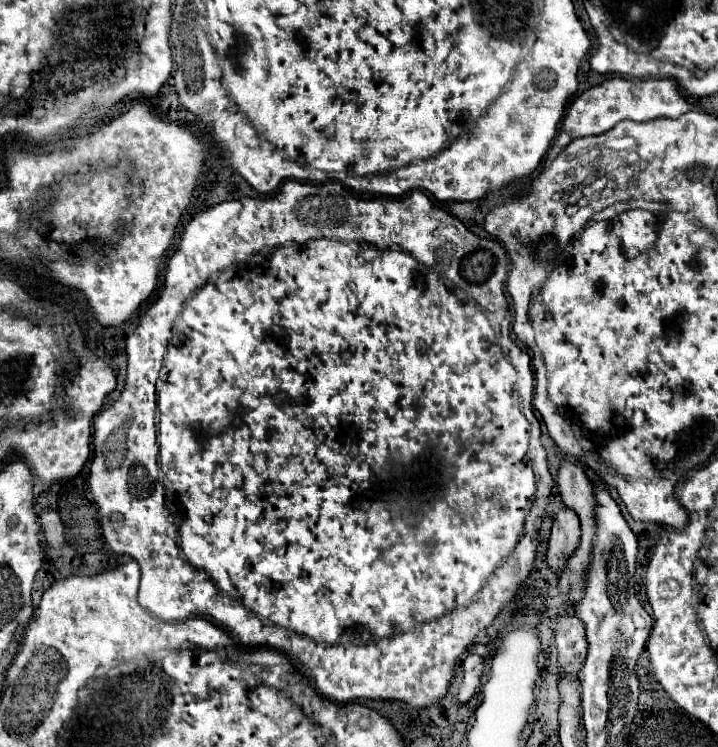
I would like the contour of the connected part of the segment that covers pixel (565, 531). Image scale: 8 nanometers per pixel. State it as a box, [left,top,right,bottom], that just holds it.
[546,508,580,576]

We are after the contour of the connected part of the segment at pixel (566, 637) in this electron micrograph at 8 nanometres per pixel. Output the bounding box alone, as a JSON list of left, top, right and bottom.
[556,612,588,676]

